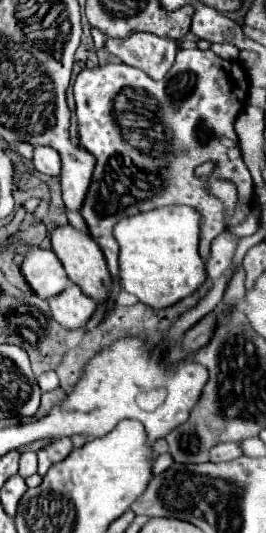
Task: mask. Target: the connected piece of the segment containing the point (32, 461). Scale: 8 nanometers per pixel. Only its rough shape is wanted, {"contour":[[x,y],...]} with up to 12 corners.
{"contour":[[20,452],[22,478],[36,474],[36,452]]}

